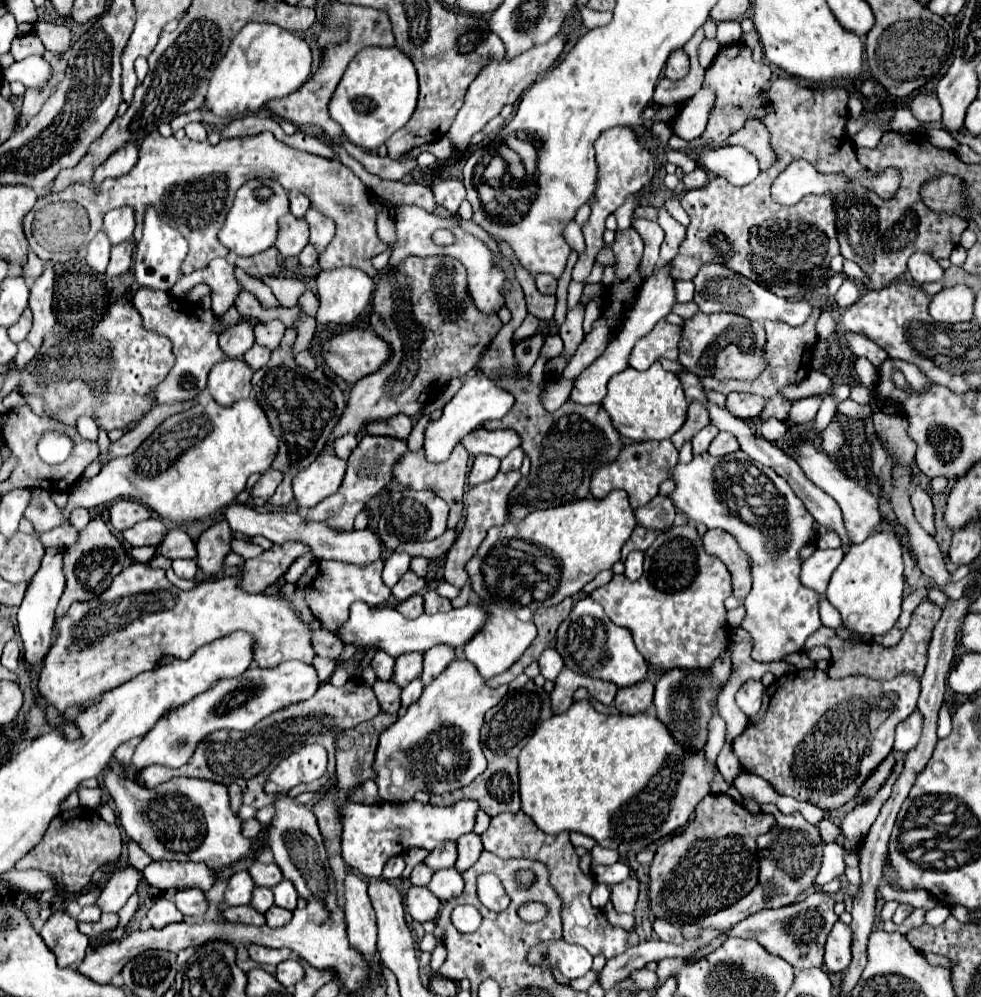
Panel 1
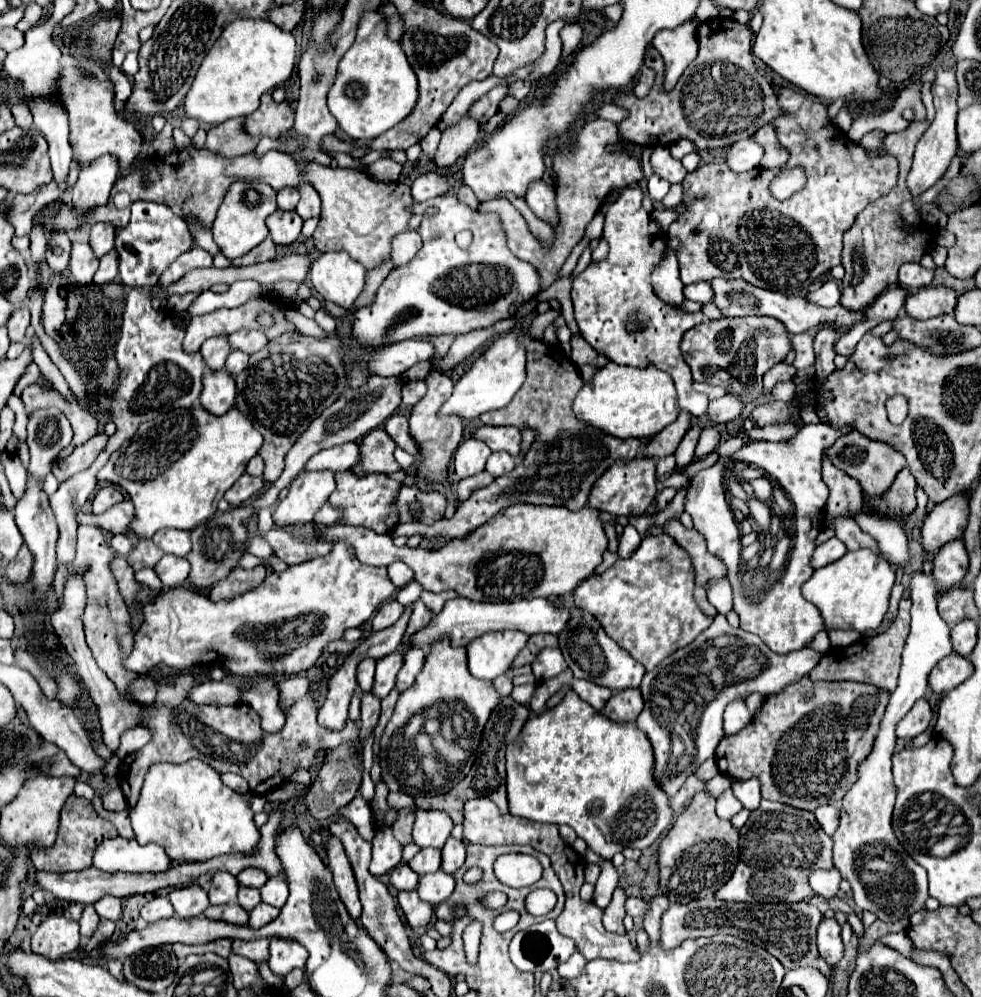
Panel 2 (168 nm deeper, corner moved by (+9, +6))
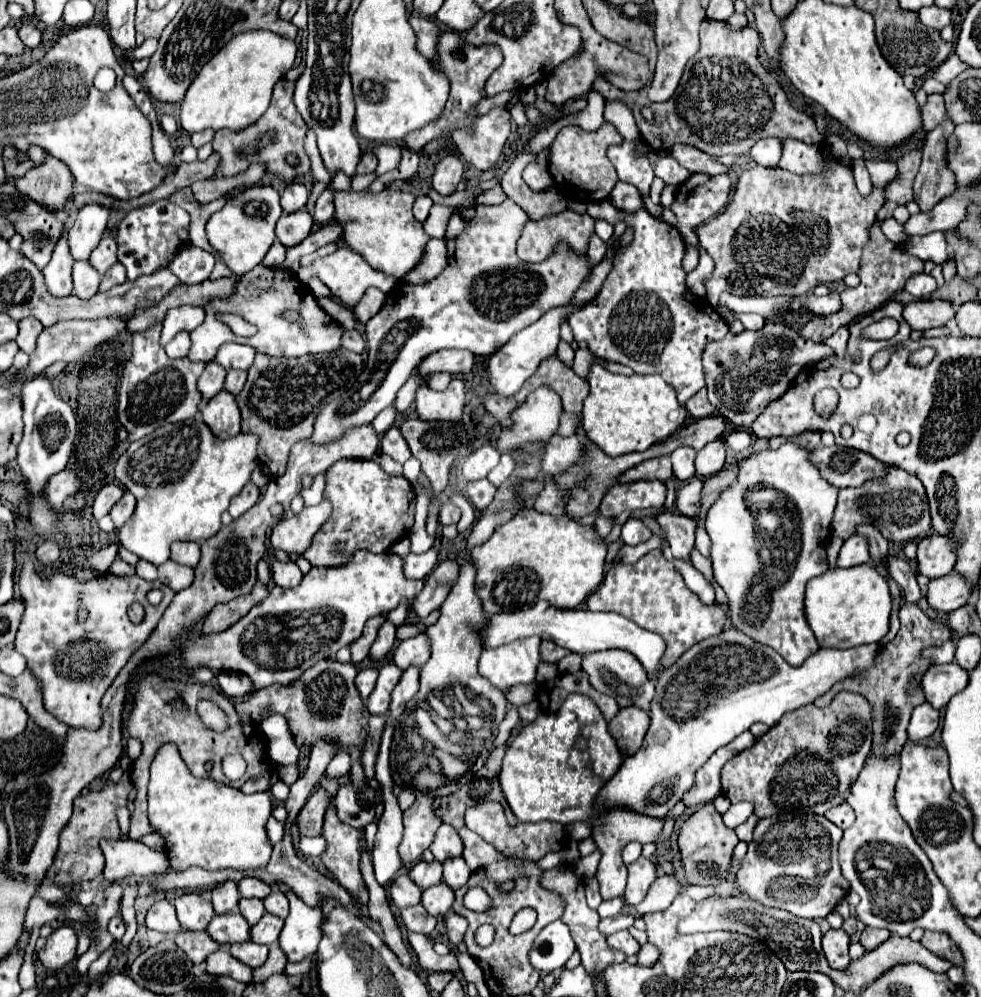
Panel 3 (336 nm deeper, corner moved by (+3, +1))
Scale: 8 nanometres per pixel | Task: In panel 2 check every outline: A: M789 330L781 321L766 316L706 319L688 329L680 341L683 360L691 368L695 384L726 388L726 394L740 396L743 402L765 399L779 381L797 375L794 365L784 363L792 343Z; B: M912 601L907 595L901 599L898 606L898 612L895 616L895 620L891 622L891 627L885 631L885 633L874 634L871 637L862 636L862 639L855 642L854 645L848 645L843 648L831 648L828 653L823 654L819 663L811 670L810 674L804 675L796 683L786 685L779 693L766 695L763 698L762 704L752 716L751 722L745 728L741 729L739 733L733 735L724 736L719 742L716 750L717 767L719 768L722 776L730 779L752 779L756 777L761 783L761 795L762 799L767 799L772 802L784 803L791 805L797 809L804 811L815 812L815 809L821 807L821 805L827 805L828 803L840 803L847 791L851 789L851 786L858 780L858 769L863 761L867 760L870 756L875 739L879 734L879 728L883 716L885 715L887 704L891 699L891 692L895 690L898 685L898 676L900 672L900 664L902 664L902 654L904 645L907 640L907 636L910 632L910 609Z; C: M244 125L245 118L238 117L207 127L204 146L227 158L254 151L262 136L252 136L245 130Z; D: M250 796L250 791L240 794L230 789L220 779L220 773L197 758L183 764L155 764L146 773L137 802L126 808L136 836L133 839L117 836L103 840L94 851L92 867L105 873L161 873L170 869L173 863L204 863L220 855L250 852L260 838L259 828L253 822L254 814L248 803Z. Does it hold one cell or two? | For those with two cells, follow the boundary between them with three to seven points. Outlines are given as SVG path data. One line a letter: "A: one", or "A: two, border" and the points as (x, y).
A: two, border (783, 362), (775, 364), (762, 377), (762, 391), (765, 396)
B: two, border (810, 674), (813, 680), (856, 680), (858, 682), (869, 682), (881, 686), (890, 692)
C: one
D: two, border (134, 837), (140, 844), (156, 842), (173, 862)

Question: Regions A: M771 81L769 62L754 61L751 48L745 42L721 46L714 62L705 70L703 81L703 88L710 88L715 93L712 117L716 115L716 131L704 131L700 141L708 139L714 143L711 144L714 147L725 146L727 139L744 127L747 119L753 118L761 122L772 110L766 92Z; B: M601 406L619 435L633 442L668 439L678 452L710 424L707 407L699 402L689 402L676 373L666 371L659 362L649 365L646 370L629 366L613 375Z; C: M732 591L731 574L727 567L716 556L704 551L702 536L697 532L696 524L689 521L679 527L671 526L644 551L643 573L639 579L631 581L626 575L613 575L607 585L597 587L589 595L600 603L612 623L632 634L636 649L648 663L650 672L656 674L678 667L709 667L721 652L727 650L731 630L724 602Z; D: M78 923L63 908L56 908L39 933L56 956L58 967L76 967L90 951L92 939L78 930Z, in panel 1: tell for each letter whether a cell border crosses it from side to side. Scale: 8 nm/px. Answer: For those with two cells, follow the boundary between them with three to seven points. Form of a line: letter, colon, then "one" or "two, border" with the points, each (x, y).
A: one
B: two, border (689, 402), (685, 421), (670, 439)
C: one
D: one

